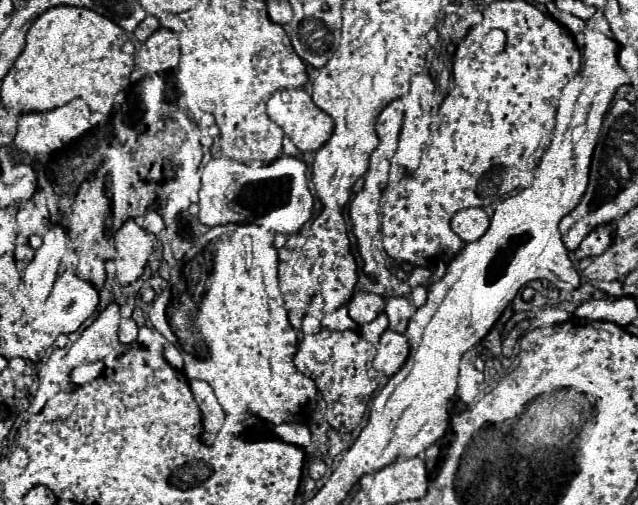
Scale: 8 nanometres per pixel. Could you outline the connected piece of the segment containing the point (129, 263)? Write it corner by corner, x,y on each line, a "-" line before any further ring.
128,220
116,234
116,280
122,286
134,284
142,278
148,258
154,252
150,234
140,226
138,220

